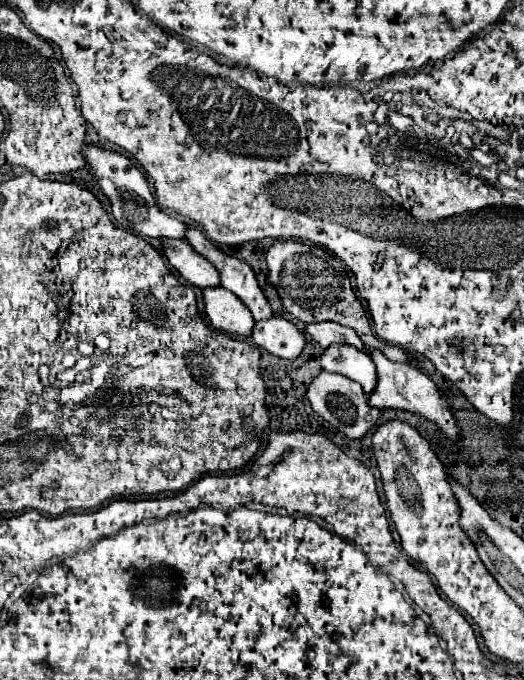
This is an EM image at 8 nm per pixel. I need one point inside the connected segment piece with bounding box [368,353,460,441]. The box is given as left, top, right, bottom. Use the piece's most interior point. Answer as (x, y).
(400, 386)

